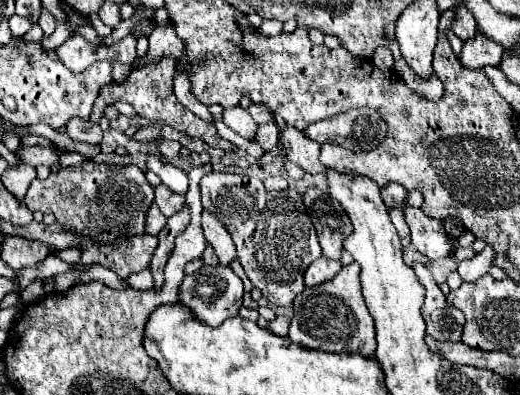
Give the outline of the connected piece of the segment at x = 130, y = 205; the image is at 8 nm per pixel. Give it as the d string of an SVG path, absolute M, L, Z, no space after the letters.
M83 161L81 165L61 169L59 173L51 173L47 179L35 179L25 195L25 205L31 211L53 213L57 223L61 223L67 231L83 233L89 237L99 237L101 241L113 241L113 235L139 235L145 233L145 215L149 205L153 203L153 187L147 183L145 173L135 165L109 165Z

